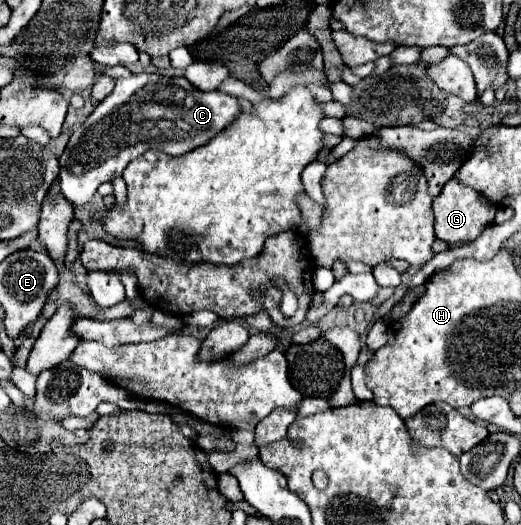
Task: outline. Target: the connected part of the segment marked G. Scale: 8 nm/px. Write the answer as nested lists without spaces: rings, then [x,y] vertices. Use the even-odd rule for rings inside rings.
[[[456,180],[446,182],[444,190],[434,198],[432,208],[434,208],[434,232],[436,232],[436,238],[444,240],[448,244],[462,244],[466,240],[468,242],[476,240],[482,234],[482,230],[492,224],[494,214],[496,214],[496,206],[488,198],[484,198],[482,194],[478,194],[470,186],[458,184]]]

